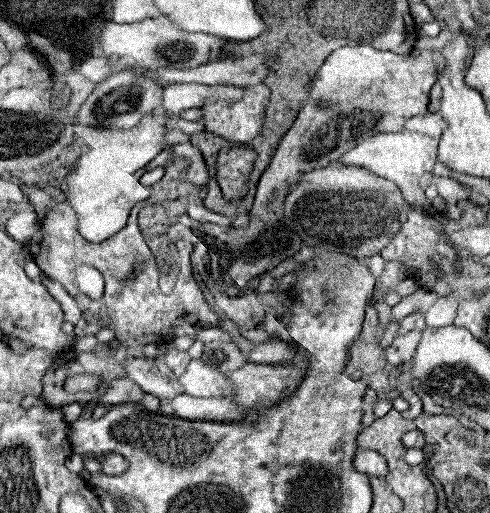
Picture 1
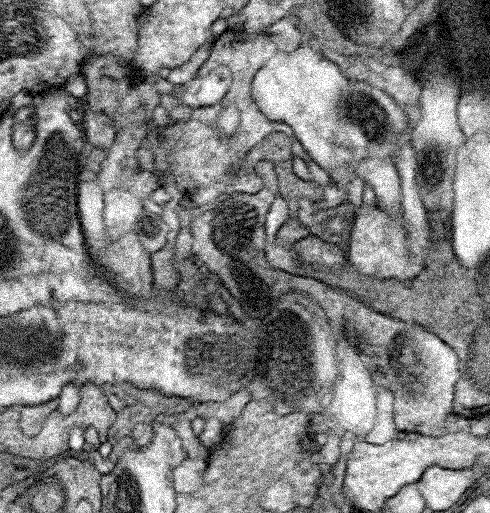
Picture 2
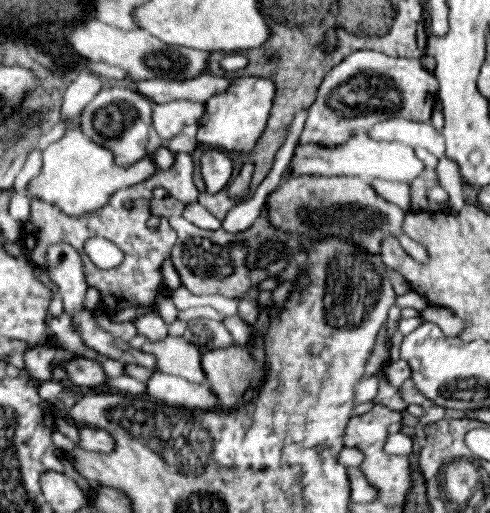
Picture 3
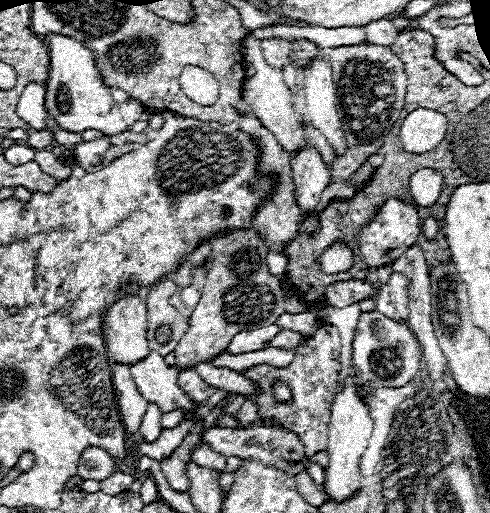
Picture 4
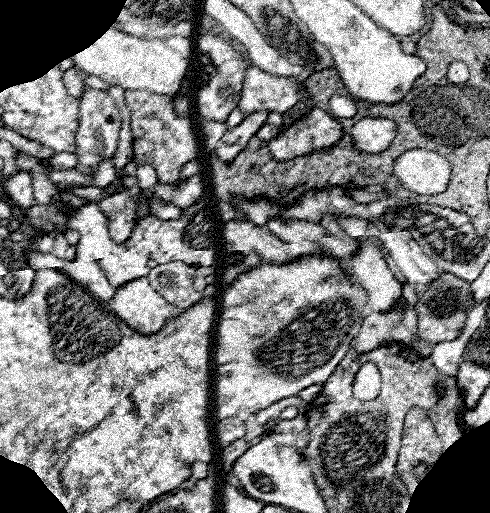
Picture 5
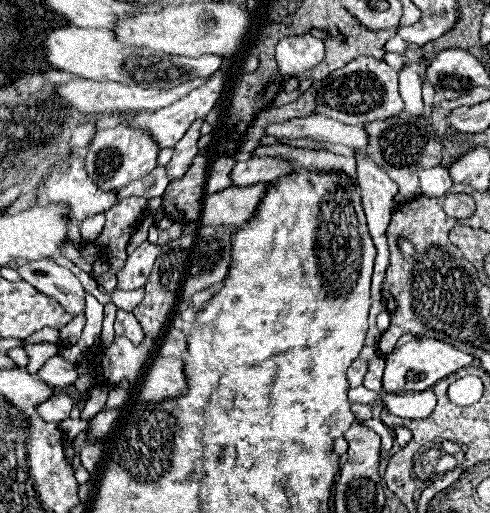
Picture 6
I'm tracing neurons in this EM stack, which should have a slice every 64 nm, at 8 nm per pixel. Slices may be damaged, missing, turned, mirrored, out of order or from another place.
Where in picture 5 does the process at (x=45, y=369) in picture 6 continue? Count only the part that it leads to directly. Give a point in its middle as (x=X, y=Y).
(x=18, y=187)

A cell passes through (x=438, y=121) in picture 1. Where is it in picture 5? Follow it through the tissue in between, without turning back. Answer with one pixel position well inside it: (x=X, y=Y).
(x=416, y=268)

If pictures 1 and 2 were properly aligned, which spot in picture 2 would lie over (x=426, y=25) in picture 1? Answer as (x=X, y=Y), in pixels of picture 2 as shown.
(x=481, y=424)

